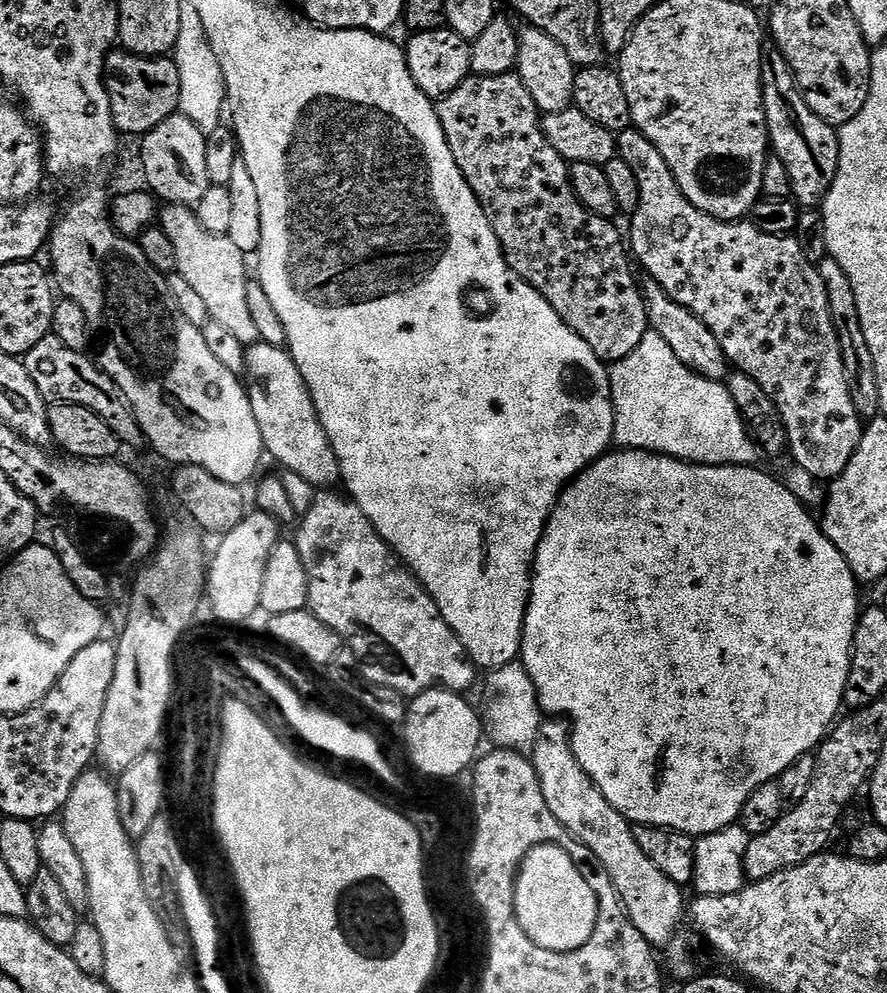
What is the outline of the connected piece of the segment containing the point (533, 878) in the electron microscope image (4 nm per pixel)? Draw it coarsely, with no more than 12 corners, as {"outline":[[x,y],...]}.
{"outline":[[539,846],[518,871],[517,922],[558,953],[600,913],[572,856]]}

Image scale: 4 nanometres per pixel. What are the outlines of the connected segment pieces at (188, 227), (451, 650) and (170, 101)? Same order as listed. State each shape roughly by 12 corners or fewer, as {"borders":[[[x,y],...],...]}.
{"borders":[[[164,204],[158,226],[176,272],[208,319],[245,346],[250,314],[246,253],[202,226],[187,204]],[[347,494],[294,543],[365,680],[467,693],[477,665]],[[113,50],[104,85],[117,133],[177,115],[175,59]]]}

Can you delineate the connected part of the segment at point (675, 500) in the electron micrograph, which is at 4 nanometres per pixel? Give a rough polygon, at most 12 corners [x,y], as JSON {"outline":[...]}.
{"outline":[[609,450],[519,659],[633,825],[739,821],[862,603],[783,479]]}

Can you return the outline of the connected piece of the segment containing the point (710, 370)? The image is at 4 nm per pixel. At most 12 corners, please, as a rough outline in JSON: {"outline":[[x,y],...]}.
{"outline":[[658,282],[642,291],[651,331],[678,362],[707,380],[727,381],[718,338]]}

